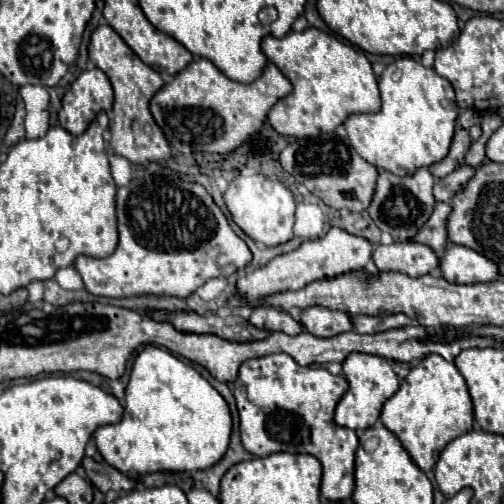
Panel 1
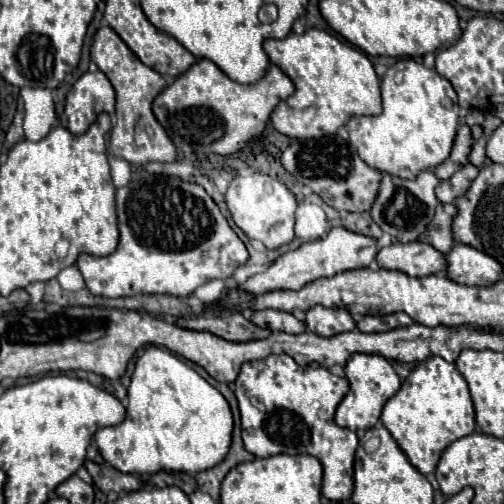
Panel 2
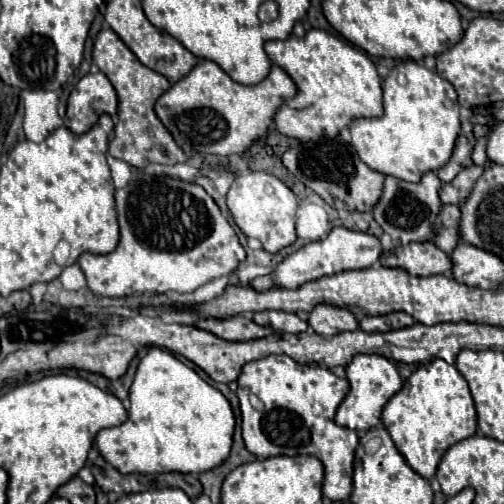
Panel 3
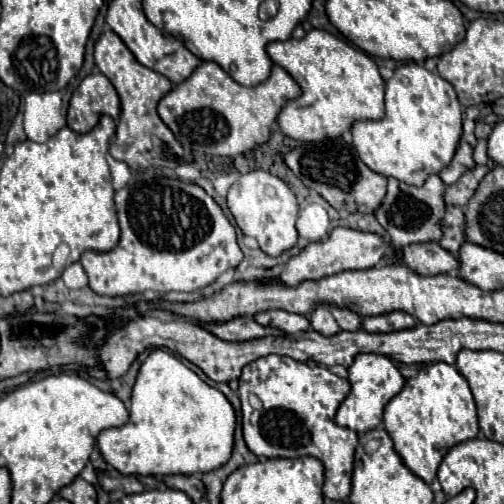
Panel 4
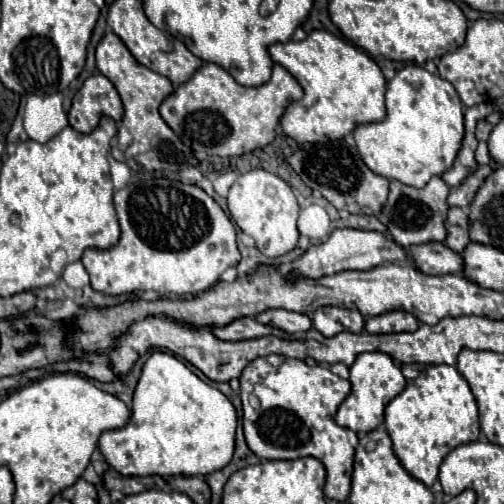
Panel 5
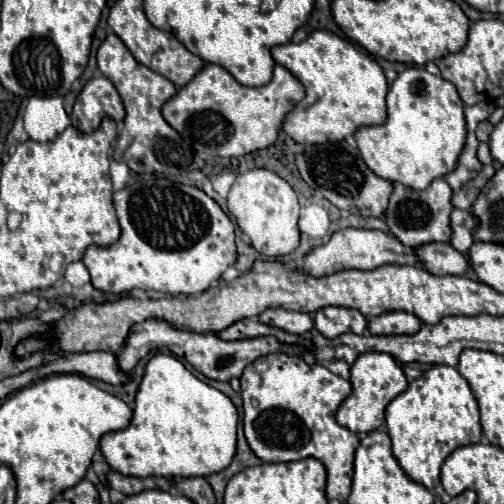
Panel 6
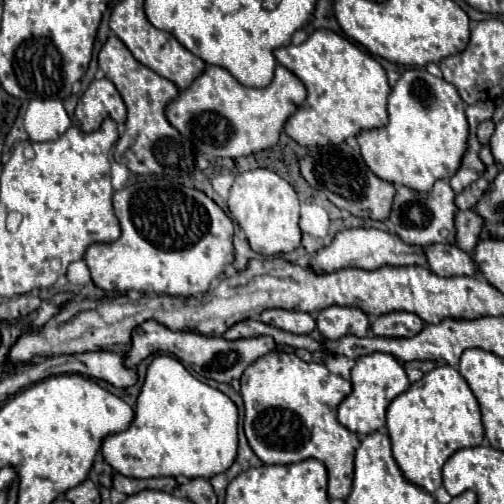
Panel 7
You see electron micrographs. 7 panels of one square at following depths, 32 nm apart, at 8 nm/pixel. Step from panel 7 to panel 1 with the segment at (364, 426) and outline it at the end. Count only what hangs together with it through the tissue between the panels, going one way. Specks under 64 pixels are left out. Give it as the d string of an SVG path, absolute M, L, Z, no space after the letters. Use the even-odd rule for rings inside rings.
M354 352L348 356L348 360L344 360L342 366L344 366L344 378L348 380L350 388L338 402L334 420L338 426L350 428L350 430L366 430L366 428L374 426L374 422L378 420L384 402L396 394L396 390L400 386L398 376L394 374L394 370L386 358L372 356L372 354Z

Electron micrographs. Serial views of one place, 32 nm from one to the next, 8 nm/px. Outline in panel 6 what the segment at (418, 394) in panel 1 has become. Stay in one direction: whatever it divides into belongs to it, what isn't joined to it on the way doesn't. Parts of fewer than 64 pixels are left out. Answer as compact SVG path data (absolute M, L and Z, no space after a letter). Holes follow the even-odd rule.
M434 366L426 370L418 380L418 388L408 388L398 394L386 408L386 428L392 440L392 452L408 478L434 490L440 484L440 468L444 460L460 446L478 444L482 438L482 424L478 402L452 366Z

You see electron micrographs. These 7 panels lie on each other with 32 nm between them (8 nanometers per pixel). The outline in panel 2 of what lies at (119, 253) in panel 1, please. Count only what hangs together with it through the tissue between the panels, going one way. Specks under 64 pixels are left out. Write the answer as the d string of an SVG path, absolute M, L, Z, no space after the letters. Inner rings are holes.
M148 176L132 180L128 186L116 190L116 212L120 226L120 244L108 256L80 254L76 266L80 268L86 286L96 296L120 298L132 294L192 294L198 286L214 278L228 278L248 260L246 246L220 214L216 202L200 184L184 182L172 176Z

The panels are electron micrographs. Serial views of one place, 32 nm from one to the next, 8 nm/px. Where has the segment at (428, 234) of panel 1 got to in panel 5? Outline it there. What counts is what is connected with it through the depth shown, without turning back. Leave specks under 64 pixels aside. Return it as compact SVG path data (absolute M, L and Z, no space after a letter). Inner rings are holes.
M450 208L448 212L448 240L444 240L444 244L448 244L454 252L464 252L464 248L470 244L470 220L468 214L462 208Z

